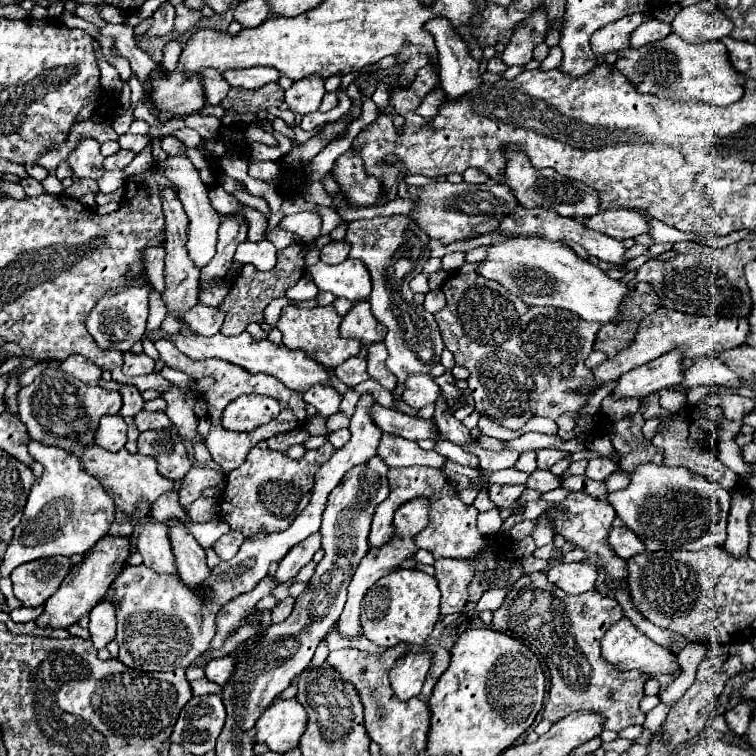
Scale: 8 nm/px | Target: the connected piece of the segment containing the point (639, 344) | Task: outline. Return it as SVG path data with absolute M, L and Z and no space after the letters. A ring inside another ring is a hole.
M658 308L656 312L648 314L642 320L642 326L638 328L636 340L628 350L620 352L612 360L606 360L604 364L600 364L594 370L596 388L602 382L620 378L622 374L626 374L632 368L638 368L646 362L652 362L654 358L662 356L664 352L668 352L672 348L680 348L686 358L694 360L694 358L704 358L708 352L722 352L722 350L738 348L738 346L746 344L748 336L750 336L750 324L748 324L746 316L710 318L710 316L694 316L694 314L684 314L684 312L676 312L676 310L668 310L668 308Z

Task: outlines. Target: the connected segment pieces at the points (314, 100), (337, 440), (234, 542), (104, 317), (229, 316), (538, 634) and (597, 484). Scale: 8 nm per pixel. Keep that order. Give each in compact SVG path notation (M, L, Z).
M308 76L304 80L296 80L290 90L286 90L286 104L292 112L308 114L318 110L324 90L324 80L320 76Z
M348 428L336 430L336 432L332 432L332 434L328 436L328 440L332 442L332 446L334 446L334 448L342 448L342 446L350 440L350 430L348 430Z
M234 530L234 532L228 532L228 534L224 534L222 538L218 538L212 548L214 548L214 552L216 552L222 560L230 560L230 558L236 556L236 552L238 552L238 548L240 548L240 544L242 544L244 540L246 540L244 534L242 534L240 530Z
M128 288L118 294L108 294L96 304L96 308L90 312L86 320L86 328L96 340L96 344L102 350L118 350L118 352L130 352L130 348L142 340L148 320L148 288Z
M294 244L294 246L288 246L286 250L278 252L278 262L274 266L274 270L270 272L260 272L256 270L256 266L252 264L244 264L238 280L232 284L228 296L224 298L224 302L218 306L218 310L222 310L226 314L226 320L222 324L222 334L224 336L238 336L244 332L244 328L250 324L250 322L262 322L262 312L264 308L268 306L270 300L274 298L280 298L286 294L286 290L290 286L294 286L306 272L306 266L304 266L304 256L306 256L306 246L304 244Z
M532 572L512 582L502 606L494 612L492 628L534 648L548 666L550 690L542 718L552 724L572 712L596 712L604 716L604 728L620 732L630 724L642 724L644 714L638 704L644 696L646 674L638 670L616 670L600 656L600 638L622 618L622 608L614 598L604 598L596 590L568 594L548 582L544 572Z
M583 480L583 491L597 498L599 494L607 494L607 489L602 481Z

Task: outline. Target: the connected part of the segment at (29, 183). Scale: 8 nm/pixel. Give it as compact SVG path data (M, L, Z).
M22 178L20 184L22 184L26 196L40 196L40 194L44 194L42 184L38 180L34 180L34 178Z

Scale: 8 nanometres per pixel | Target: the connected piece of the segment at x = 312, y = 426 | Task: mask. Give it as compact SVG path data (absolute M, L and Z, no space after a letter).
M319 415L310 416L306 422L306 429L312 436L329 435L326 428L326 418Z

